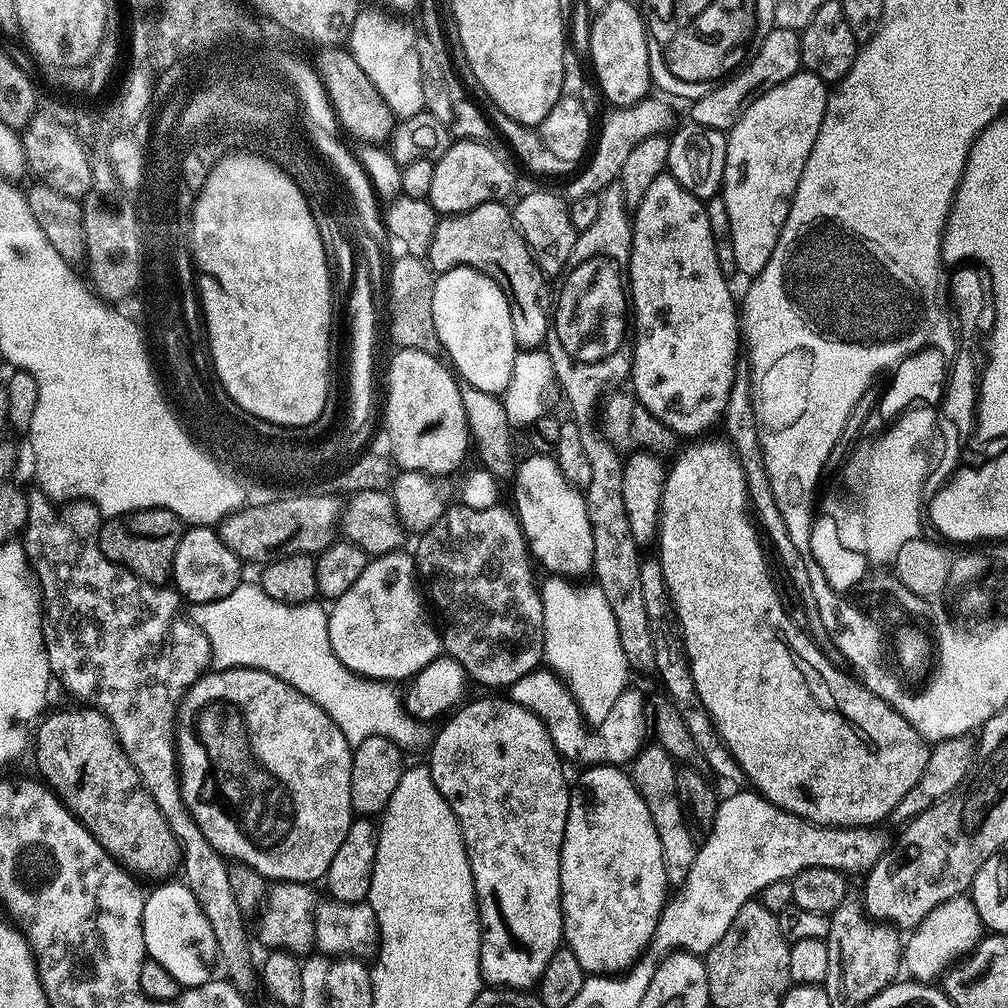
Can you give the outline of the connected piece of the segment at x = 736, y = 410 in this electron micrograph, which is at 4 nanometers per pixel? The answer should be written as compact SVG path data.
M737 375L736 381L732 383L728 405L722 417L723 428L725 432L723 435L726 437L727 443L731 444L733 452L736 453L738 462L742 466L742 474L746 478L746 486L748 487L748 503L754 513L755 523L762 529L770 548L770 543L772 543L772 548L776 551L781 566L784 567L783 575L794 586L794 590L798 594L800 612L802 617L804 616L804 620L802 619L803 627L808 635L812 637L812 641L815 642L817 648L822 650L824 657L835 668L847 669L850 662L846 658L846 654L842 654L839 644L832 641L830 634L826 634L826 626L822 626L822 614L818 614L818 602L814 602L814 589L810 586L810 577L806 566L802 563L802 557L798 555L798 546L794 544L789 531L786 530L786 522L782 522L782 510L778 510L778 502L774 502L774 490L770 490L768 467L764 461L764 451L758 438L758 426L756 425L756 415L752 406L752 392L747 375Z

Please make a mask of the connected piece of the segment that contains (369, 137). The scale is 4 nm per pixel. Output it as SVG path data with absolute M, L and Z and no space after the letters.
M328 46L323 49L320 62L317 61L316 68L328 91L329 100L333 110L336 112L336 119L339 120L339 127L356 140L362 140L365 145L383 145L391 137L397 123L397 117L392 115L390 106L374 90L374 82L366 78L362 66L354 62L352 53L344 46Z

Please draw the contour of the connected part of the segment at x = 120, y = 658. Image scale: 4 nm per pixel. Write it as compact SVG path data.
M39 490L29 491L28 497L28 520L22 529L22 543L24 552L28 556L28 562L32 565L32 570L36 578L36 583L40 586L40 595L44 605L44 645L46 646L46 654L50 662L50 670L53 677L68 692L73 692L77 696L77 701L83 702L85 705L97 708L101 714L105 716L112 728L116 731L117 738L120 739L122 750L126 754L126 758L130 758L130 762L138 770L140 780L144 784L144 789L150 794L150 798L154 798L154 802L158 806L158 810L162 810L162 818L166 818L166 822L170 826L170 830L176 835L180 841L180 854L182 857L182 872L184 868L183 883L188 885L188 889L194 894L194 898L198 902L198 906L202 906L202 910L206 914L206 918L210 922L210 926L214 930L214 938L216 939L216 954L218 964L224 967L223 975L228 983L233 984L237 990L245 994L251 993L252 987L257 987L258 972L252 968L252 944L248 941L248 928L244 925L246 920L245 913L238 910L238 902L234 902L234 890L230 886L230 874L228 873L230 864L225 857L220 855L218 850L214 850L214 846L210 846L210 842L206 842L206 834L202 834L202 830L198 830L198 822L194 822L194 818L190 814L190 810L186 806L186 802L180 793L180 773L178 771L178 761L176 758L175 739L175 722L176 722L176 706L181 697L184 696L191 684L205 672L209 671L212 663L212 651L210 650L210 642L206 638L206 634L198 625L192 623L191 619L184 618L180 628L176 625L176 611L182 605L182 597L175 587L157 586L148 584L142 578L138 578L130 570L126 570L122 565L116 564L110 558L106 558L106 554L102 554L100 549L100 526L102 517L98 509L88 500L73 500L65 503L63 506L57 507L53 501L49 500L43 492Z

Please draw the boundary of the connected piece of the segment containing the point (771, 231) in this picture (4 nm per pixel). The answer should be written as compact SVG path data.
M798 71L786 78L786 82L759 96L726 133L728 145L722 195L730 218L736 271L741 277L756 277L766 262L770 262L770 254L774 254L794 190L798 190L798 178L802 178L806 158L810 158L814 138L818 138L829 91L829 85L813 72Z

